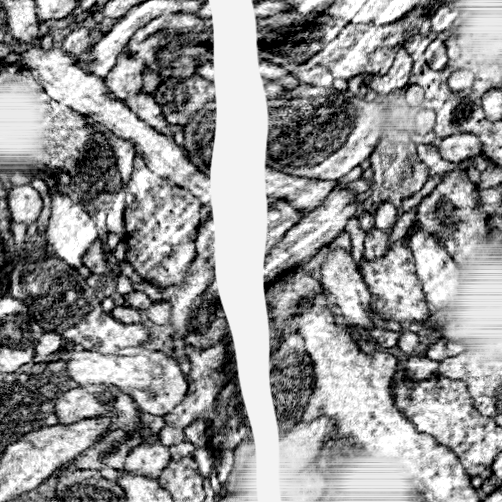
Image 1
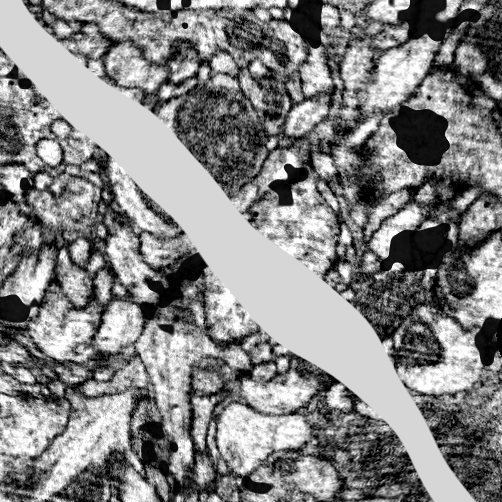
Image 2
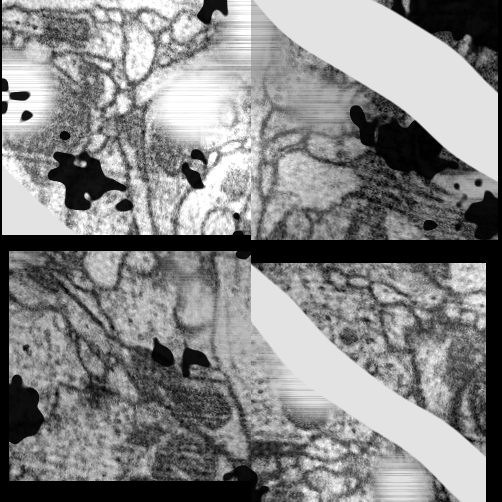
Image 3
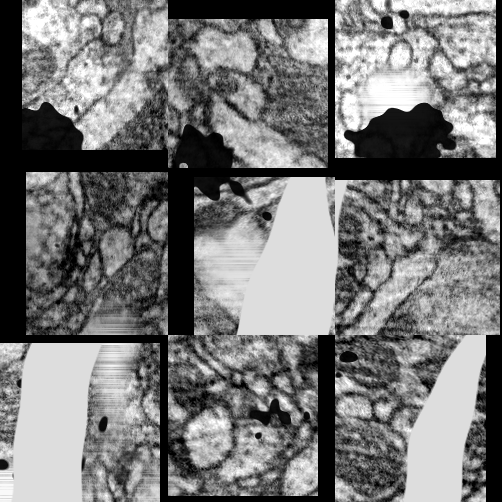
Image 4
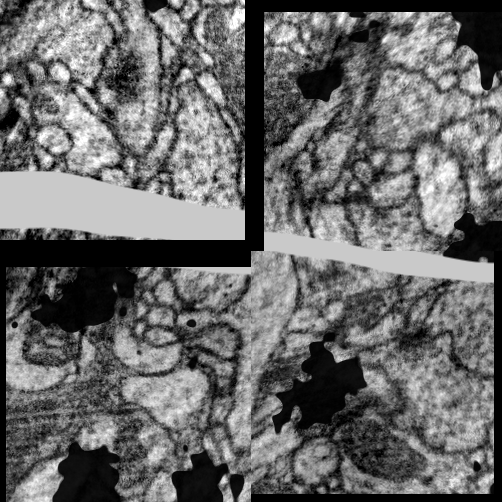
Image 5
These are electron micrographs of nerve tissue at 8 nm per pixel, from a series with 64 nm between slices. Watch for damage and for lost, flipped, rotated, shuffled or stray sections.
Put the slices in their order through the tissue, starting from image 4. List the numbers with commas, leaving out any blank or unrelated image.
4, 1, 2, 5, 3

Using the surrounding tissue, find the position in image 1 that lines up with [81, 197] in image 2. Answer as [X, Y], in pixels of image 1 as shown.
[392, 162]

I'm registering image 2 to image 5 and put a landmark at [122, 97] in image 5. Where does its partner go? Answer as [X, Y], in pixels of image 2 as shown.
[370, 189]

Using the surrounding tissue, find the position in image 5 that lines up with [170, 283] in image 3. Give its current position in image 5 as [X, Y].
[355, 205]

